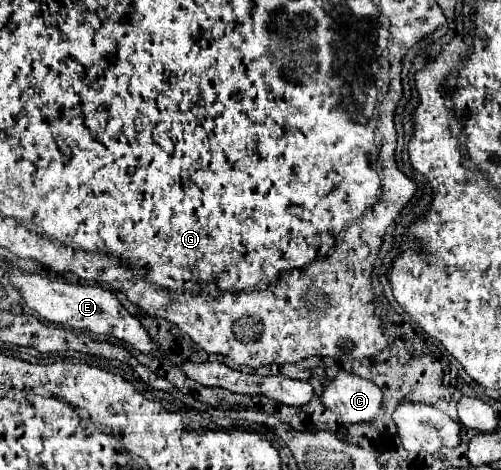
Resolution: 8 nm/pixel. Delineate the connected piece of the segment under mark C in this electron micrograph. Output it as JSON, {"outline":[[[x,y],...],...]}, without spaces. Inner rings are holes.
{"outline":[[[338,372],[338,376],[324,388],[322,402],[344,424],[372,422],[382,410],[382,390],[352,372]]]}

